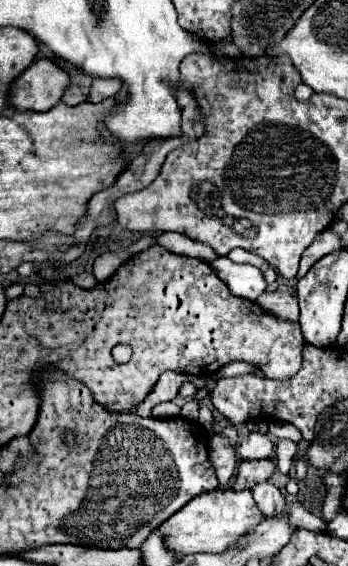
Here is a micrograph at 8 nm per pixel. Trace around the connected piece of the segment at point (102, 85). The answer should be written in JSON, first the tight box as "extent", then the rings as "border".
{"extent":[87,78,121,102],"border":[[[97,78],[97,80],[93,80],[93,84],[91,84],[91,92],[89,92],[87,100],[89,100],[89,102],[101,102],[101,100],[105,100],[105,98],[115,96],[115,94],[119,92],[119,88],[121,88],[121,82],[119,82],[119,80],[113,80],[113,78],[109,78],[109,80]]]}

